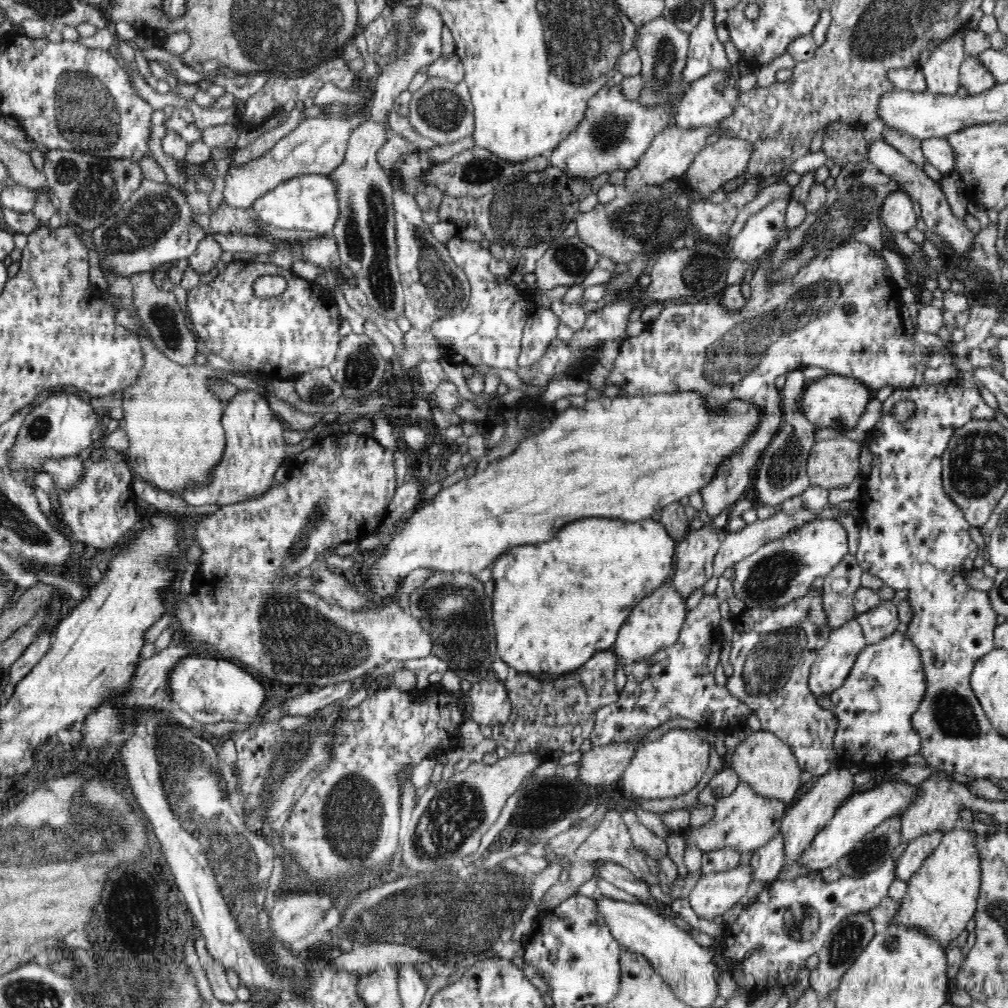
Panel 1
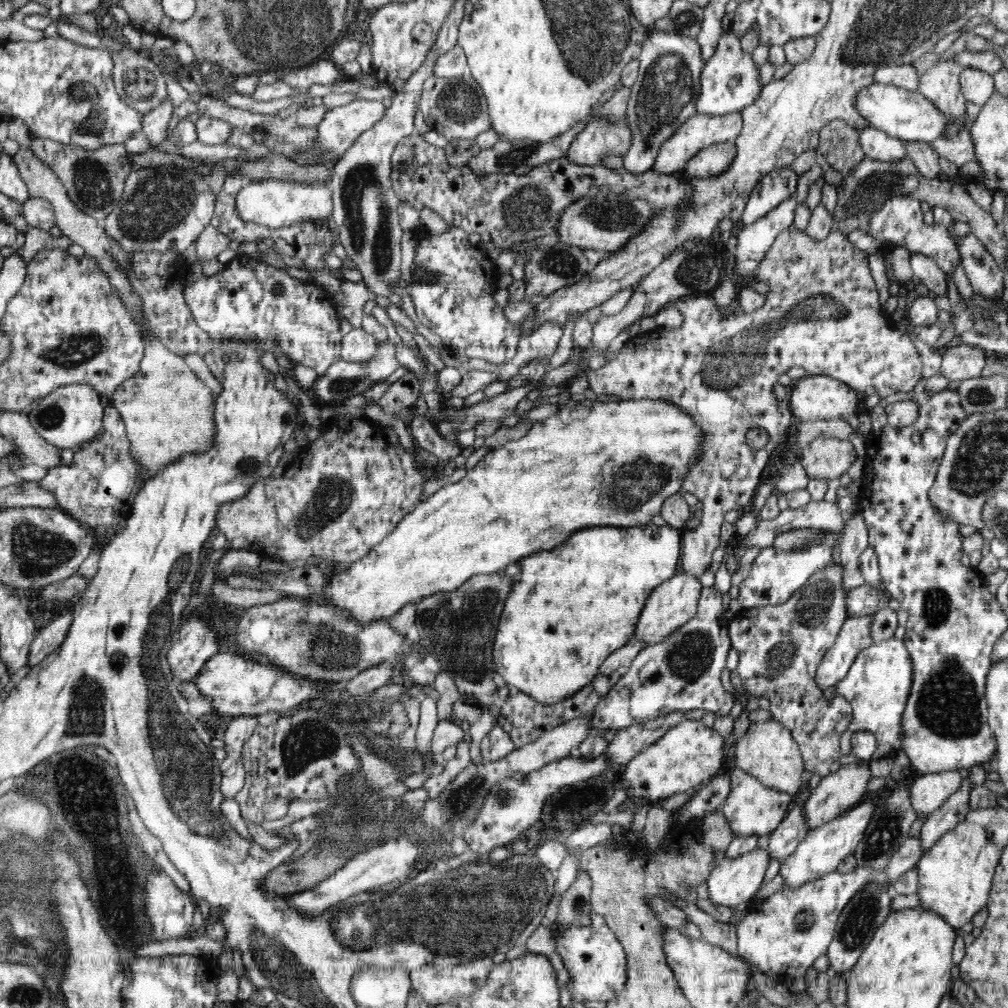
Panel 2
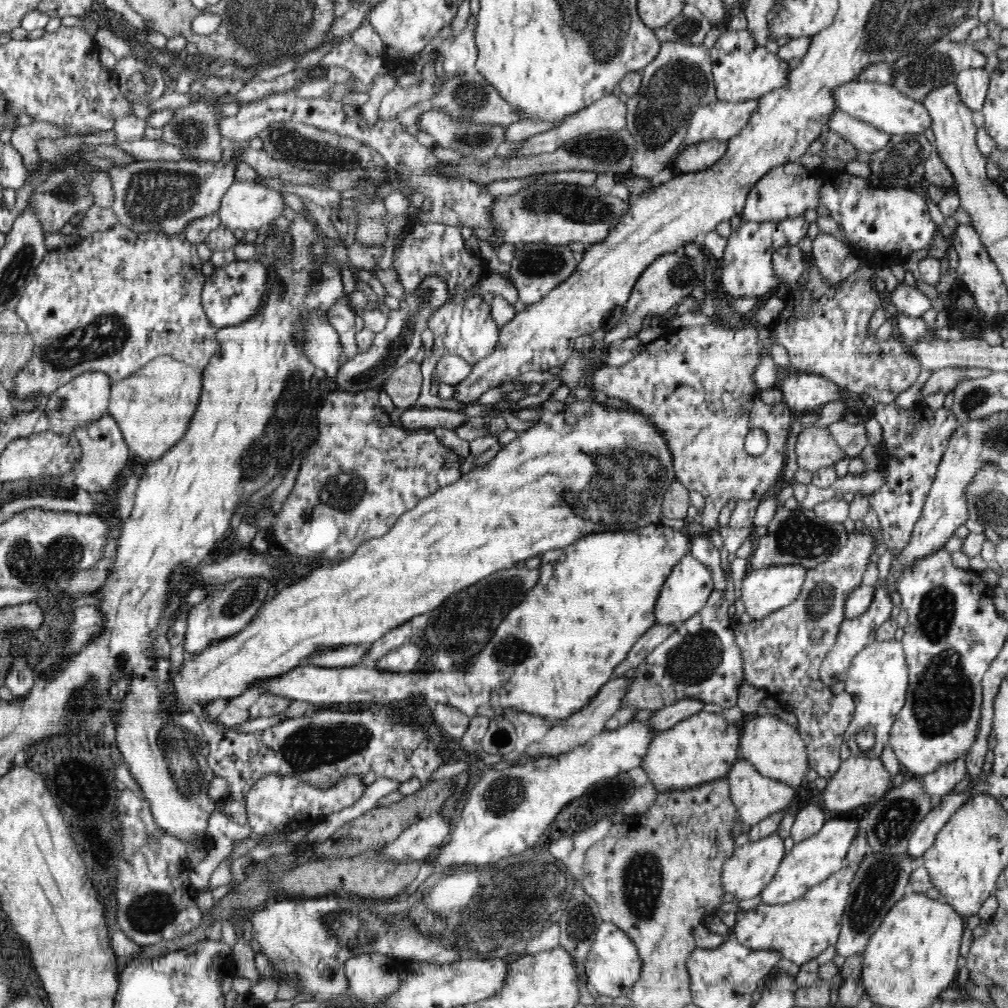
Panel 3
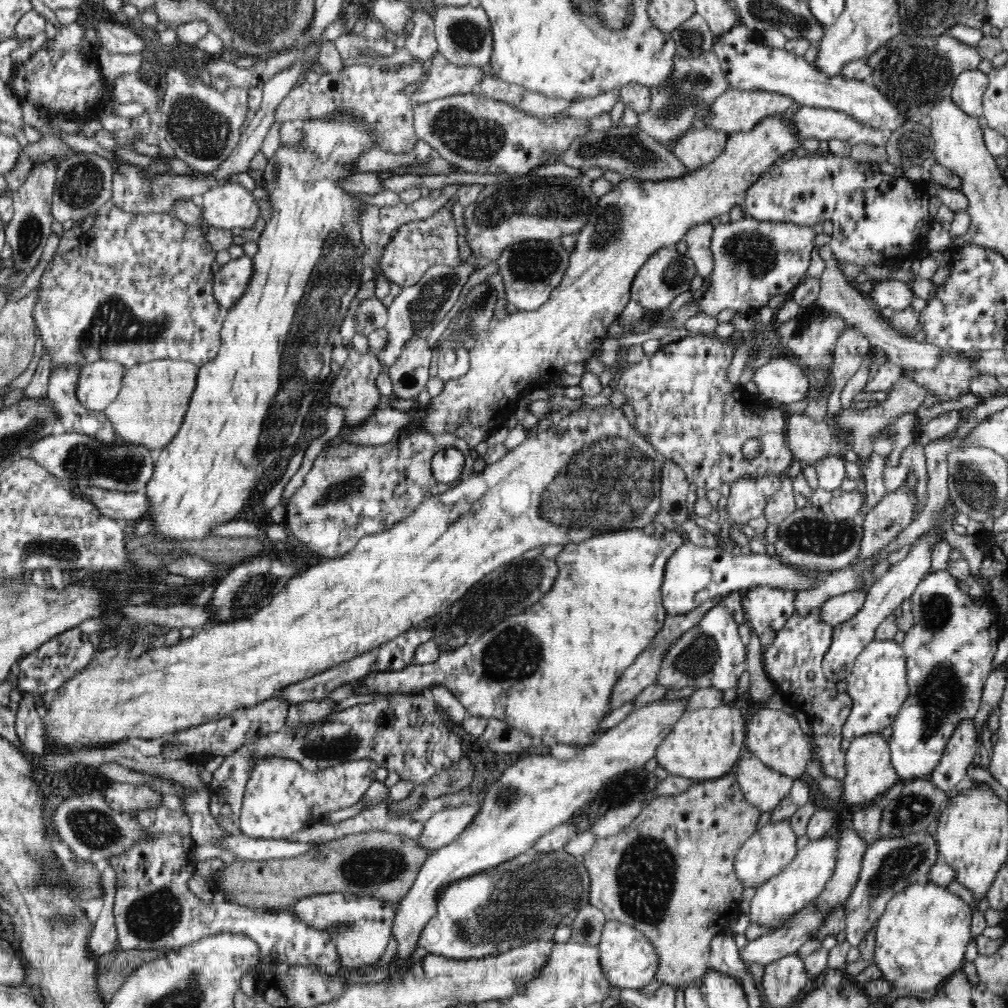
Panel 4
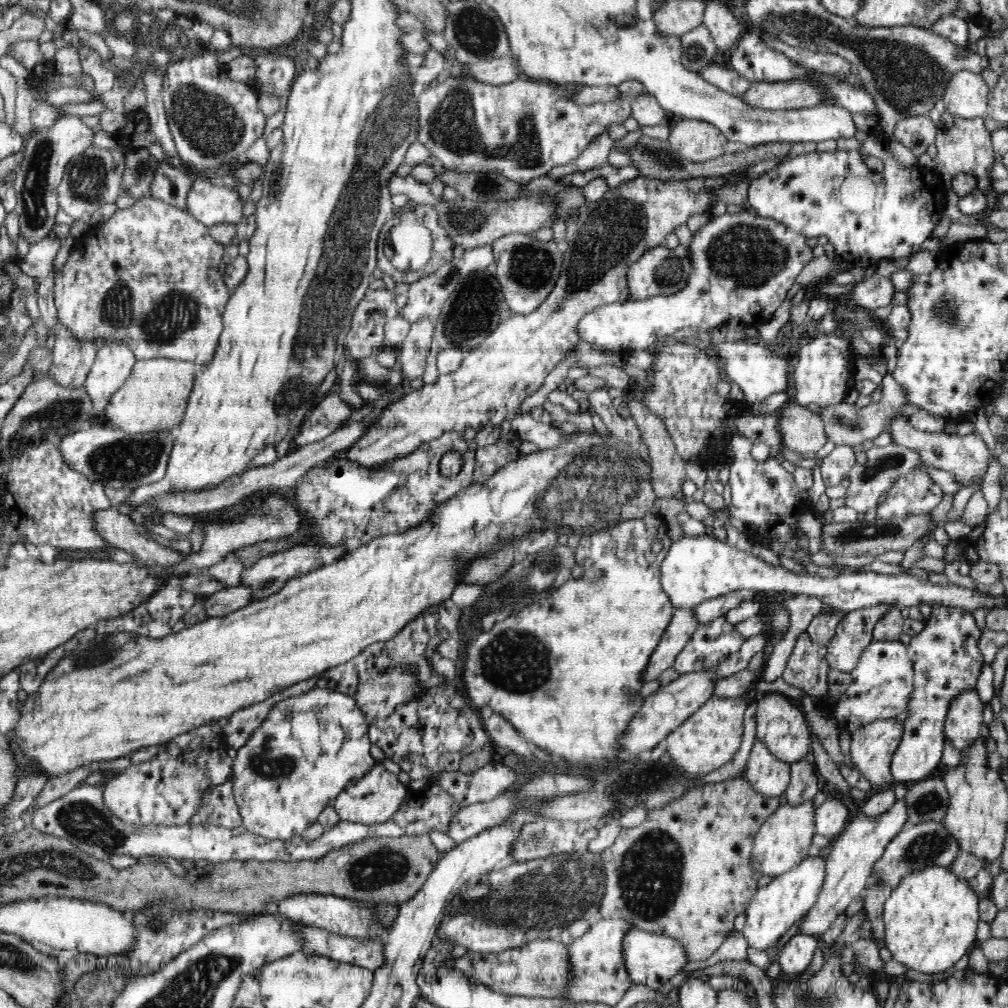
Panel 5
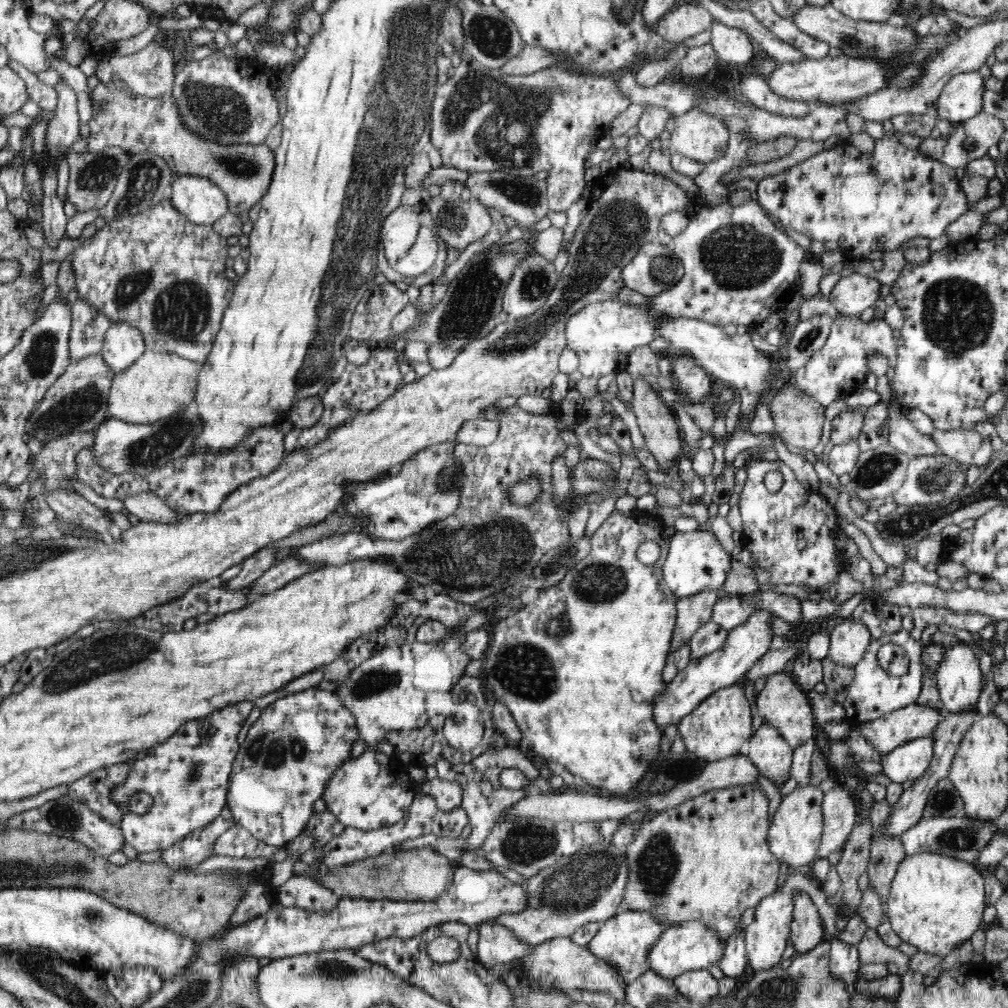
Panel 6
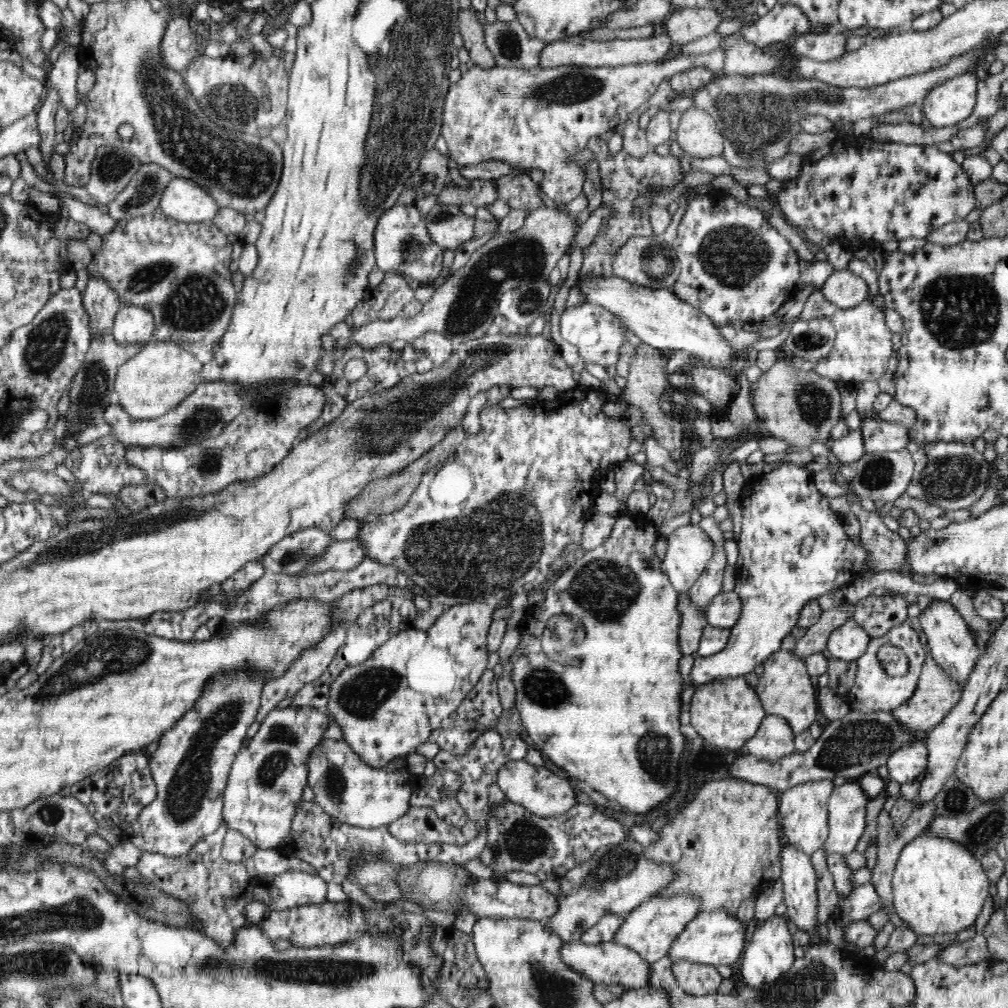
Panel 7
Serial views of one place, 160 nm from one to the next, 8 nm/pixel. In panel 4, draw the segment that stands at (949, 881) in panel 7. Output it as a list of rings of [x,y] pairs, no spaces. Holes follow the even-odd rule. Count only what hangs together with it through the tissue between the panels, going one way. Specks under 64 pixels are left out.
[[[923,878],[895,894],[892,900],[887,902],[886,910],[875,925],[873,963],[881,970],[884,980],[896,984],[898,988],[908,988],[911,997],[938,990],[954,972],[963,968],[964,952],[971,941],[973,910],[968,903],[948,891],[946,886]]]

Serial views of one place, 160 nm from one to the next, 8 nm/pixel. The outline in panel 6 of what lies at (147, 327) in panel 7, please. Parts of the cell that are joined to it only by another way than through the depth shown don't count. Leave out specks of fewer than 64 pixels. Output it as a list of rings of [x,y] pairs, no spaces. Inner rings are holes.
[[[116,322],[106,331],[101,355],[114,375],[125,372],[147,348],[141,332],[127,322]]]

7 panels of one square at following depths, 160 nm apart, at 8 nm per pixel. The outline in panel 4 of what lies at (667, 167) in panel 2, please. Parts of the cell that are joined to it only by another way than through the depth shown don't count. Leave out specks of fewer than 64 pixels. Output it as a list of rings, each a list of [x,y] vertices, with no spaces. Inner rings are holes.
[[[737,88],[728,89],[722,96],[719,96],[711,103],[711,107],[709,108],[711,111],[701,124],[708,128],[720,130],[727,135],[731,133],[747,133],[765,116],[786,113],[794,105],[796,103],[789,96],[784,96],[777,92],[738,90]]]

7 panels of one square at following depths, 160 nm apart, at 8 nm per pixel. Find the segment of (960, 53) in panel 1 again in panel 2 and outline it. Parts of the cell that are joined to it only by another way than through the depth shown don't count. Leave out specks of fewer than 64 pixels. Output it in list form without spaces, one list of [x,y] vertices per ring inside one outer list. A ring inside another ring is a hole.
[[[952,58],[936,62],[919,78],[918,91],[932,101],[944,117],[948,117],[948,128],[944,137],[951,137],[964,128],[966,121],[966,99],[959,83],[962,65]]]

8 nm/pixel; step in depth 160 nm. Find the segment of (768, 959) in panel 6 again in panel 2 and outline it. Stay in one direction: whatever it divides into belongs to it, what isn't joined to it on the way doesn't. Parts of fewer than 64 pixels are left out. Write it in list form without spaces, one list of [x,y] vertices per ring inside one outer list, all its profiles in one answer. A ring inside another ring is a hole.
[[[865,800],[844,811],[836,817],[814,830],[810,830],[805,839],[798,844],[796,851],[779,868],[779,874],[783,877],[784,885],[788,887],[801,887],[809,880],[817,879],[829,872],[834,872],[838,864],[842,863],[849,855],[852,855],[861,842],[868,824],[876,810],[874,800]]]

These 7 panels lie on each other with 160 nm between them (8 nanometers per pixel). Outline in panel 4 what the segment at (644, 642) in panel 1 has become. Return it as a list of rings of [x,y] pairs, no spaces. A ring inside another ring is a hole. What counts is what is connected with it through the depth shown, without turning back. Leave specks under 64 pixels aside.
[[[688,541],[682,543],[668,558],[661,595],[667,616],[673,617],[692,612],[704,602],[724,597],[734,590],[743,593],[758,585],[768,585],[780,589],[786,587],[798,592],[814,588],[817,584],[816,576],[804,575],[798,568],[780,562],[777,557],[771,557],[768,553],[745,554],[725,548],[721,544],[700,546]]]

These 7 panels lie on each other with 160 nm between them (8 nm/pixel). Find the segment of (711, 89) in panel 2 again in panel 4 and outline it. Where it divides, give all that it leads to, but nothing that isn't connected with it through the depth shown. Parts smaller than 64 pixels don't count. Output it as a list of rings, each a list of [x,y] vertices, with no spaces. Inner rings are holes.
[[[743,24],[717,36],[712,50],[718,57],[722,74],[729,82],[730,89],[777,92],[789,96],[798,106],[808,105],[845,112],[862,124],[889,131],[896,130],[909,119],[915,119],[908,118],[904,111],[894,107],[892,101],[886,99],[869,80],[849,79],[842,74],[826,76],[814,64],[807,62],[803,54],[786,48],[766,46],[761,32]]]

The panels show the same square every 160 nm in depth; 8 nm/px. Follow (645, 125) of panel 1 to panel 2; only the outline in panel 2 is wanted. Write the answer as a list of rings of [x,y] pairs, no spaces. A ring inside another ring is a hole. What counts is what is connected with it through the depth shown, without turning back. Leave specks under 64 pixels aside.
[[[627,117],[617,121],[606,119],[592,119],[570,143],[566,157],[580,166],[598,166],[604,162],[606,156],[626,156],[632,142],[632,131]]]

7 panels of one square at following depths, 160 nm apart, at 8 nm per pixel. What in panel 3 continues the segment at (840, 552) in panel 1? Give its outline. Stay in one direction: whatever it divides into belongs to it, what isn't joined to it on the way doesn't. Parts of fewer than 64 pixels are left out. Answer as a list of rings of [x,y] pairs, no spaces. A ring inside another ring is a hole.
[[[771,564],[747,571],[742,583],[741,600],[753,620],[796,600],[806,578],[806,568],[796,564]]]

